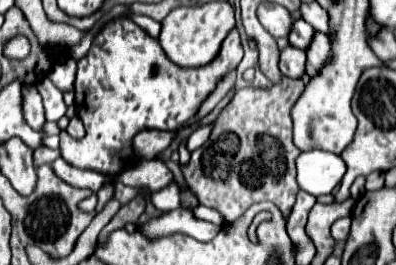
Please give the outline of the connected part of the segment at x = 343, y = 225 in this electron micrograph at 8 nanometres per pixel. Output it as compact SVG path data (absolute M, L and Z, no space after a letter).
M339 218L339 220L331 226L331 234L333 234L333 238L335 238L337 242L347 240L349 230L351 230L351 218Z

